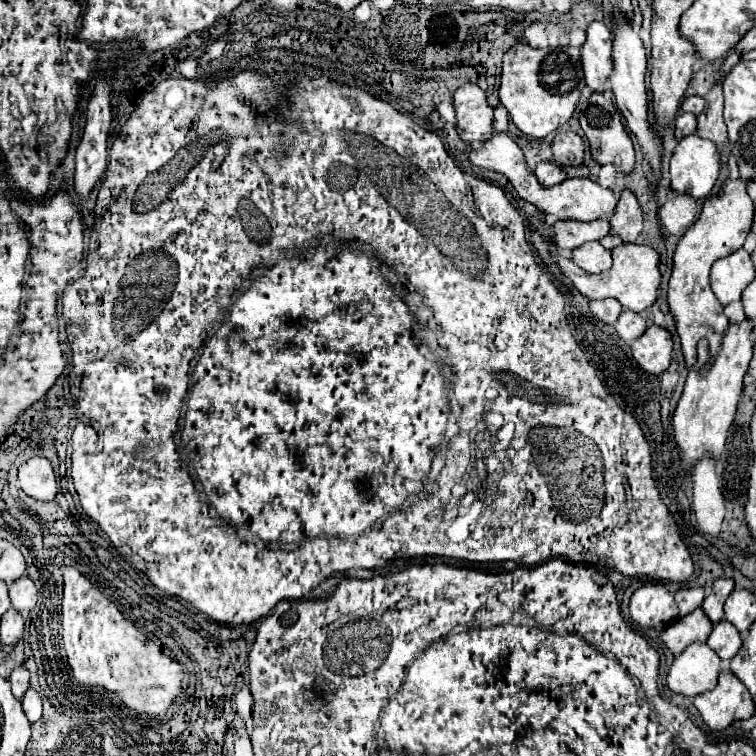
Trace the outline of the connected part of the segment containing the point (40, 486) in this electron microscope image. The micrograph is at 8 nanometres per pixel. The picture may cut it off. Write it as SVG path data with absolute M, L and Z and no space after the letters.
M41 456L27 460L19 468L19 486L27 496L35 500L53 500L57 494L57 478L51 462Z

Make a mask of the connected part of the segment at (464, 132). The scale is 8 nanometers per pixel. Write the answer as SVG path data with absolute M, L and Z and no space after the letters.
M477 84L461 86L453 96L457 132L465 142L485 142L493 136L493 108Z

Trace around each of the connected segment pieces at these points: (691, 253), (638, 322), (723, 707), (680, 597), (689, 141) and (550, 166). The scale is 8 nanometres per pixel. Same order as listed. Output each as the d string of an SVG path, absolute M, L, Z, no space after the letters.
M727 178L723 182L721 194L713 194L705 200L699 220L683 234L683 238L677 244L673 258L673 274L667 292L687 366L693 366L697 362L695 354L697 354L697 342L701 338L709 340L713 354L717 354L721 348L721 338L729 326L729 320L723 314L723 306L711 292L709 270L717 258L725 258L743 248L745 236L749 234L753 224L753 210L755 210L753 200L745 190L745 182Z
M623 310L621 316L619 316L619 320L617 320L617 324L615 324L615 328L617 328L617 334L623 340L631 342L631 340L639 338L647 330L647 320L641 314L637 314L637 312Z
M729 668L719 672L715 690L695 696L695 708L711 730L723 730L735 720L745 720L755 714L755 704L749 690L733 676Z
M681 588L675 592L675 602L679 606L679 616L685 616L701 606L705 598L703 588Z
M697 134L679 140L671 156L671 188L679 194L703 198L719 178L721 154L711 140Z
M551 160L539 162L537 168L535 168L535 174L537 174L539 182L541 182L543 186L547 186L547 188L549 188L549 186L555 186L557 182L563 182L563 180L567 178L565 170L563 170L557 162L551 162Z

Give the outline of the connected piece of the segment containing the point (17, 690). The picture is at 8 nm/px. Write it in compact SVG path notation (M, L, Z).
M23 664L17 666L17 668L11 672L9 682L11 682L11 686L13 686L13 696L15 696L15 698L21 698L21 696L27 692L27 688L29 688L29 670L27 670Z

